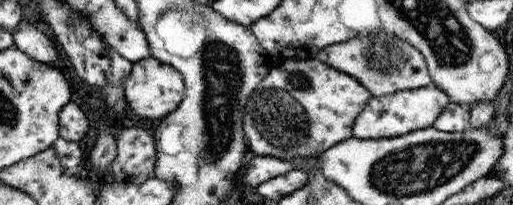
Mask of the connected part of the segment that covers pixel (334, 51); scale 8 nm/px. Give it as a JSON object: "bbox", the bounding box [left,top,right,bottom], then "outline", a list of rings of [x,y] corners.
{"bbox":[312,32,431,97],"outline":[[[378,32],[374,37],[356,34],[344,43],[334,43],[321,51],[312,52],[316,59],[340,73],[353,77],[369,92],[371,97],[382,97],[393,91],[423,88],[431,85],[431,79],[422,55],[399,37]]]}

